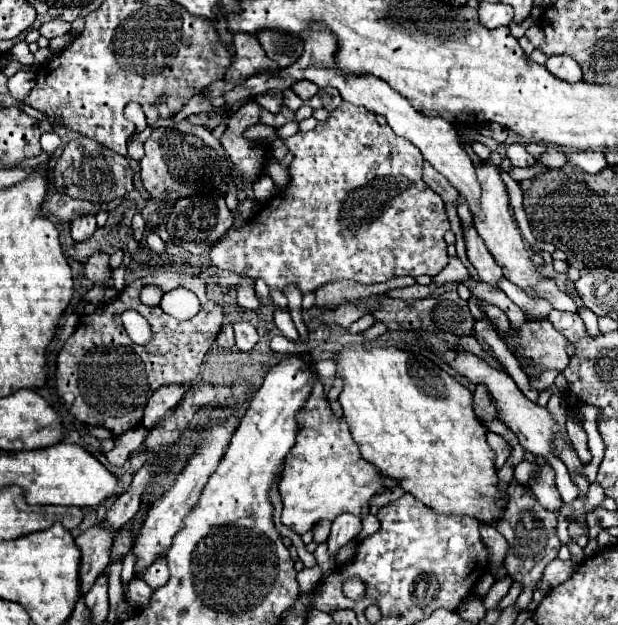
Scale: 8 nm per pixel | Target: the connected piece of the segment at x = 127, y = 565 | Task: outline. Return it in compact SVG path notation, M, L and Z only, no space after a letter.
M130 553L130 555L126 555L124 557L124 561L122 561L122 585L124 585L124 591L126 591L126 583L130 583L132 579L134 579L134 561L136 561L136 557L134 557L134 553Z

